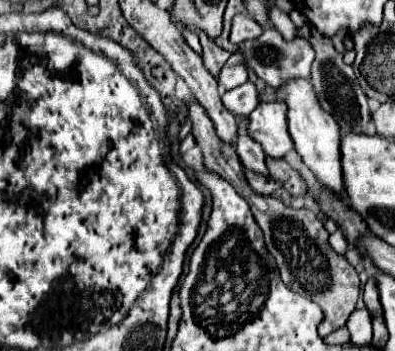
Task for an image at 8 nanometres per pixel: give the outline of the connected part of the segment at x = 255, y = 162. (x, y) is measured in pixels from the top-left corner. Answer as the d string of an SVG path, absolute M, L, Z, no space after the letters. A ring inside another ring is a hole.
M245 117L239 121L239 141L235 147L237 147L239 159L245 169L259 173L263 177L269 177L269 169L265 165L265 153L263 153L261 145L251 141L251 137L247 135L247 119Z

